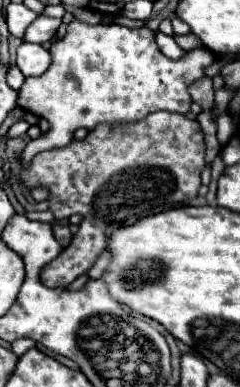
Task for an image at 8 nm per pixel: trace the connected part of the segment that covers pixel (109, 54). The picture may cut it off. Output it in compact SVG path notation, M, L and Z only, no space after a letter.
M73 20L67 26L67 36L49 48L53 62L47 74L41 74L39 78L25 78L25 84L19 90L17 106L49 122L49 130L39 138L29 140L29 144L25 146L23 162L25 164L31 162L31 158L43 150L67 146L73 140L73 132L77 128L93 130L101 122L135 122L157 110L187 114L193 102L189 96L189 84L203 76L203 70L209 64L213 64L215 56L209 50L195 48L187 54L187 58L175 62L171 58L165 58L153 40L155 40L155 32L149 30L147 26L131 30L117 24L89 26L79 20Z

